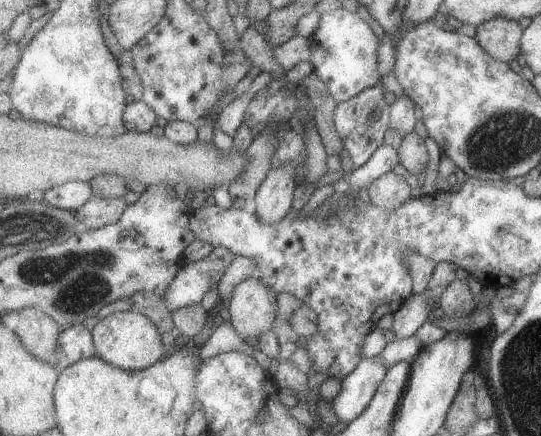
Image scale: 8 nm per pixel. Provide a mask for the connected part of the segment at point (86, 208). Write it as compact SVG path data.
M94 195L76 214L78 220L89 229L100 229L118 223L127 209L124 198L99 198Z

